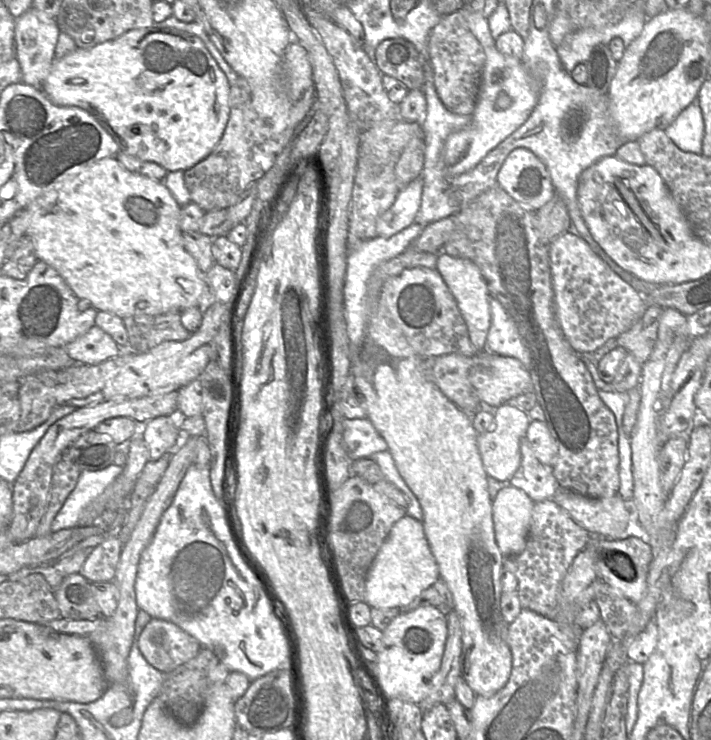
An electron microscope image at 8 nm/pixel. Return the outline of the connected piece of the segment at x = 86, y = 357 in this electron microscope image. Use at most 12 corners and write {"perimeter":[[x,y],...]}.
{"perimeter":[[98,326],[65,346],[78,364],[99,364],[122,352]]}

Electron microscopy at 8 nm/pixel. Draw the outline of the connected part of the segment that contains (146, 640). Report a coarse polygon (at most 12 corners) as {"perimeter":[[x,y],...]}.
{"perimeter":[[152,618],[137,638],[149,664],[169,673],[201,644]]}

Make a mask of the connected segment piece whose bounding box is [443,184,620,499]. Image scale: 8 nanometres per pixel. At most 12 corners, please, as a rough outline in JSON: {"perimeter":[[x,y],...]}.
{"perimeter":[[497,184],[454,215],[531,355],[560,488],[618,495],[613,412],[554,312],[550,240]]}

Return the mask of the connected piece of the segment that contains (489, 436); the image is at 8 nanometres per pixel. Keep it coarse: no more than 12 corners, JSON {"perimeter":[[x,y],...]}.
{"perimeter":[[508,402],[477,436],[488,476],[510,481],[531,419]]}

